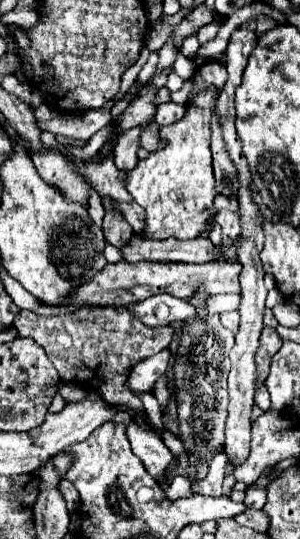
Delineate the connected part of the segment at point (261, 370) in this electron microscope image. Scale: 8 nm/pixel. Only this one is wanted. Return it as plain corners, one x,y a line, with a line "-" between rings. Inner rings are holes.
265,326
263,332
261,332
261,346
259,346
257,354
255,354
255,360
257,360
257,384
267,378
271,358
279,348
281,348
281,336
277,334
275,328

